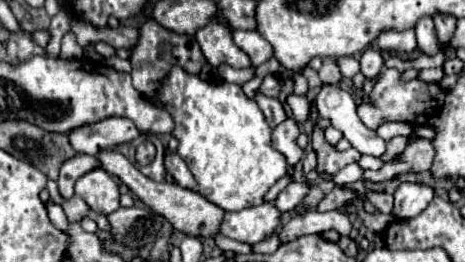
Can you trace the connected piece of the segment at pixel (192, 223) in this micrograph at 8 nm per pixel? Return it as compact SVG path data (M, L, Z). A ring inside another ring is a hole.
M101 151L97 157L99 157L99 161L101 161L101 165L107 173L119 177L153 213L165 217L175 231L181 231L181 233L191 235L191 237L215 237L219 233L225 211L221 207L217 207L215 203L207 201L205 197L201 197L197 191L183 189L177 183L167 183L167 181L155 183L155 181L151 181L135 165L131 165L127 157L123 157L117 151Z

